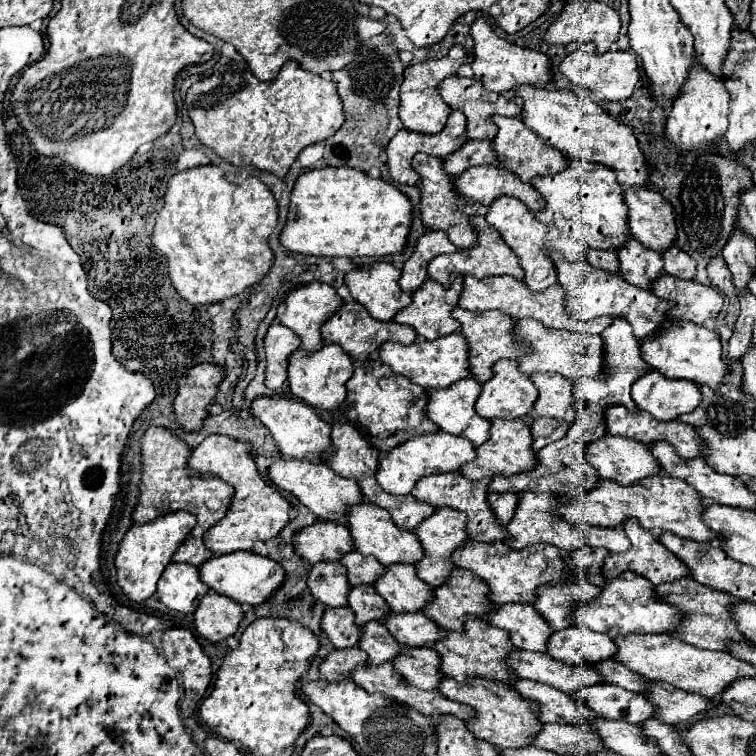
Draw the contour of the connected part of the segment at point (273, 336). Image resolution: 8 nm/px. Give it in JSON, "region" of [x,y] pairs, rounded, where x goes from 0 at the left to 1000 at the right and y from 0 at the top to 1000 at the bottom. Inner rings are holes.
{"region":[[[361,426],[351,444],[351,468],[353,468],[353,500],[351,511],[369,516],[380,503],[380,476],[385,466],[396,463],[396,444],[388,437],[377,434],[369,426]]]}

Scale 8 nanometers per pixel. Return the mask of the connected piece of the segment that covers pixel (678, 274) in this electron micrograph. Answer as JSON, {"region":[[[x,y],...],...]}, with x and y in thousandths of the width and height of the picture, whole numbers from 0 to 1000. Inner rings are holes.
{"region":[[[888,325],[882,333],[877,333],[877,344],[880,344],[880,360],[882,362],[888,362],[893,368],[903,368],[903,370],[919,368],[922,347],[911,336],[898,331],[896,325]]]}

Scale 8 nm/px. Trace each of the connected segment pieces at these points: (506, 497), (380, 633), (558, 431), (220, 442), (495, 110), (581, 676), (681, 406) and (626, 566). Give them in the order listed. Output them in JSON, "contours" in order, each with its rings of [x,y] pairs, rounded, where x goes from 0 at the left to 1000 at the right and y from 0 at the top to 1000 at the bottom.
{"contours":[[[[649,651],[647,653],[647,669],[655,677],[657,688],[663,690],[663,696],[671,696],[673,688],[679,685],[679,677],[684,672],[684,653],[681,651]]],[[[488,823],[480,828],[480,841],[475,847],[475,857],[488,865],[488,878],[499,881],[499,878],[522,873],[530,865],[533,852],[520,847],[520,841],[509,831],[509,825]]],[[[713,553],[705,558],[702,563],[702,574],[705,574],[705,593],[716,595],[724,587],[742,582],[750,571],[753,561],[742,558],[742,556],[731,556],[731,553]]],[[[276,577],[255,595],[250,619],[258,624],[279,624],[311,646],[303,677],[271,706],[271,722],[279,725],[284,735],[332,728],[340,714],[358,714],[382,693],[388,669],[345,632],[332,601],[332,590],[327,585],[316,585],[303,577]]],[[[594,101],[586,106],[586,111],[581,114],[583,119],[583,130],[589,132],[589,138],[594,138],[599,146],[610,146],[620,164],[618,164],[618,180],[620,185],[652,185],[657,177],[657,167],[652,164],[649,153],[663,151],[663,153],[687,153],[689,151],[689,140],[676,130],[671,132],[665,124],[657,122],[647,122],[636,106],[631,103],[610,103],[610,101]]],[[[684,860],[673,868],[671,878],[687,897],[700,897],[708,902],[726,905],[731,910],[742,910],[745,915],[766,915],[766,910],[776,910],[784,905],[798,905],[795,892],[784,884],[784,878],[753,881],[742,878],[742,873],[731,873],[726,865]]],[[[858,489],[853,497],[848,497],[836,509],[835,525],[845,542],[856,542],[861,550],[866,550],[874,558],[896,556],[901,548],[917,545],[917,540],[922,540],[922,534],[930,526],[922,508],[917,508],[911,503],[885,503],[885,500],[874,497],[874,492],[869,492],[869,489]]],[[[829,688],[829,690],[824,693],[824,701],[827,701],[829,709],[835,712],[835,720],[837,720],[837,722],[835,722],[835,728],[821,730],[821,733],[808,733],[808,735],[800,741],[800,749],[798,749],[798,762],[800,762],[800,765],[816,765],[816,762],[821,762],[821,757],[829,757],[829,754],[832,754],[832,757],[840,757],[840,759],[856,765],[856,767],[864,770],[866,775],[872,775],[872,772],[877,772],[877,770],[890,770],[890,767],[898,767],[898,765],[911,762],[911,751],[909,751],[890,730],[885,730],[885,728],[872,717],[872,712],[869,712],[864,704],[848,698],[848,693],[843,693],[843,688]]]]}

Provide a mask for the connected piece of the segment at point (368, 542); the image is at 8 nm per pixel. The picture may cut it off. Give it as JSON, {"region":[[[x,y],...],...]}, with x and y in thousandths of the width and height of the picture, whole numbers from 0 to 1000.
{"region":[[[472,667],[462,675],[462,701],[464,701],[467,714],[470,714],[470,728],[483,730],[483,735],[496,735],[507,749],[515,749],[515,746],[549,746],[560,738],[560,725],[557,725],[557,717],[549,709],[549,704],[530,701],[528,696],[522,696],[515,677],[509,677],[507,672],[493,669],[493,667]]]}

